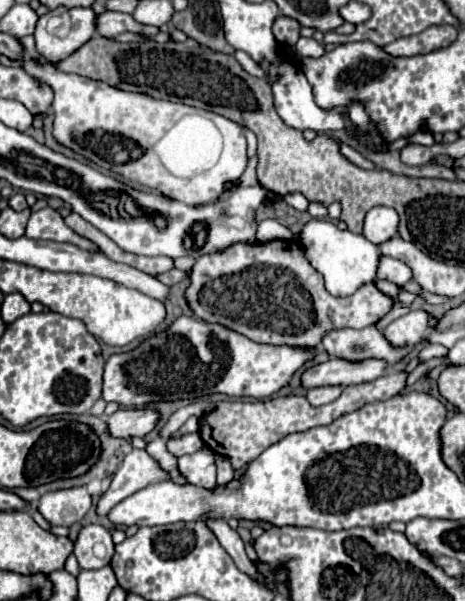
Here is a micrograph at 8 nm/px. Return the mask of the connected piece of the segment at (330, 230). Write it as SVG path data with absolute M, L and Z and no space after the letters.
M310 219L304 223L304 227L298 233L300 245L306 253L306 259L310 265L324 277L326 289L336 297L348 297L352 295L360 285L368 281L376 281L376 269L378 269L378 247L366 237L342 231L332 221L326 219Z

